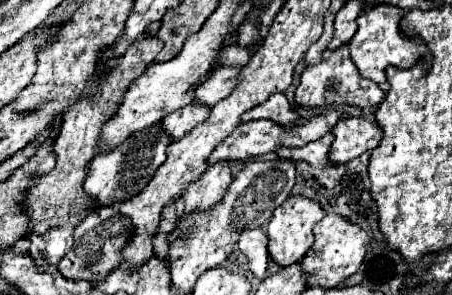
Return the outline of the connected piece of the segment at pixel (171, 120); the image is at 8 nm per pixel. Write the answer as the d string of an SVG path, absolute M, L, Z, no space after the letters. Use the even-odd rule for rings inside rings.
M187 104L185 108L179 108L163 118L163 130L173 136L173 140L183 138L187 132L191 132L193 126L199 122L205 122L209 118L211 108L203 104Z

